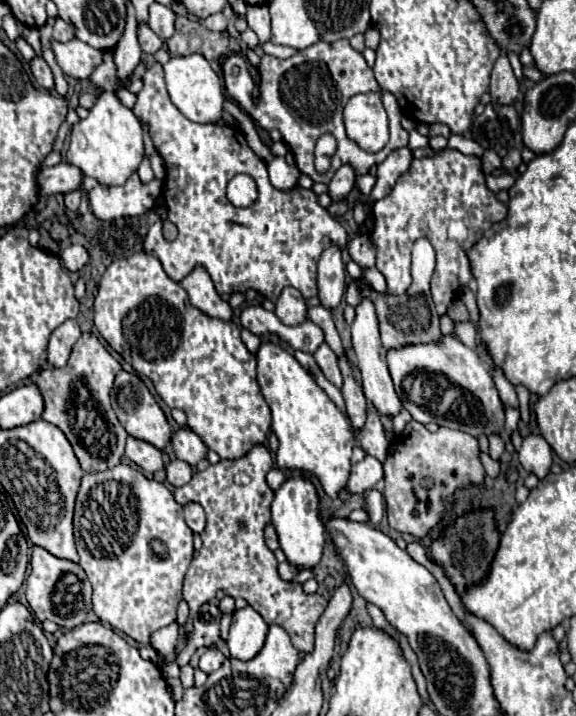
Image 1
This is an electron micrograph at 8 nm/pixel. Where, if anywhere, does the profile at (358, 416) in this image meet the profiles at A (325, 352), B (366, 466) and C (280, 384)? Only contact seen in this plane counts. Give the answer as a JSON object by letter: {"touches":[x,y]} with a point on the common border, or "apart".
{"A":{"touches":[339,371]},"B":"apart","C":{"touches":[349,422]}}

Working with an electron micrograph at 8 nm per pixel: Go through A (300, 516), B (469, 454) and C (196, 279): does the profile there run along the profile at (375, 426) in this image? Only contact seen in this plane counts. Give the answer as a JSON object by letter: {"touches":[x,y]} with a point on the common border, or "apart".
{"A":"apart","B":{"touches":[387,452]},"C":"apart"}

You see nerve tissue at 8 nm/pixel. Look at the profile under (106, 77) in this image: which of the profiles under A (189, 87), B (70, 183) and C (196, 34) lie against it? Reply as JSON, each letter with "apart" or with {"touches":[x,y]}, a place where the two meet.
{"A":"apart","B":"apart","C":"apart"}

